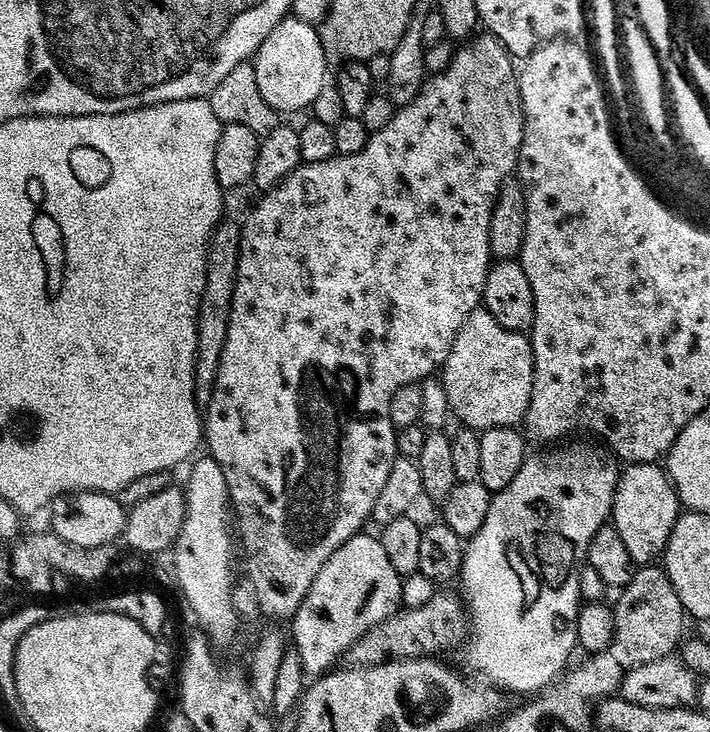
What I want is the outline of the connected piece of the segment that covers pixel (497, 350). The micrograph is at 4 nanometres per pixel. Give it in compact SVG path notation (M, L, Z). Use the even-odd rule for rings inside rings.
M481 306L470 314L468 321L462 326L454 346L450 350L448 360L444 363L444 396L452 407L454 415L465 428L487 430L490 428L516 428L523 425L524 417L528 415L528 407L532 401L534 390L534 354L532 341L523 332L511 332L502 327L490 314L488 309Z

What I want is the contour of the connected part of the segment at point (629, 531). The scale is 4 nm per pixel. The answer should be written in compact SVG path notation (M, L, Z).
M659 463L634 464L621 471L611 523L618 534L622 534L622 542L626 542L626 550L630 550L633 565L652 566L663 557L681 515L680 495Z

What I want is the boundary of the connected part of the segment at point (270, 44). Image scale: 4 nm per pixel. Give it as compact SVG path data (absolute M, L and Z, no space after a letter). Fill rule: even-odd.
M295 18L283 20L266 42L256 51L254 57L258 74L258 90L262 90L262 98L270 102L275 112L300 112L311 109L312 104L322 94L329 83L330 65L324 47L320 41L317 25L307 24Z

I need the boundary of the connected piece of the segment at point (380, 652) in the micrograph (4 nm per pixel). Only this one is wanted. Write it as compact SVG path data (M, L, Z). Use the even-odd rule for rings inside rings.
M436 596L417 608L405 607L395 612L389 620L374 626L346 655L349 665L357 668L377 668L394 660L426 660L439 657L439 652L452 652L466 640L468 624L466 608L452 596Z

